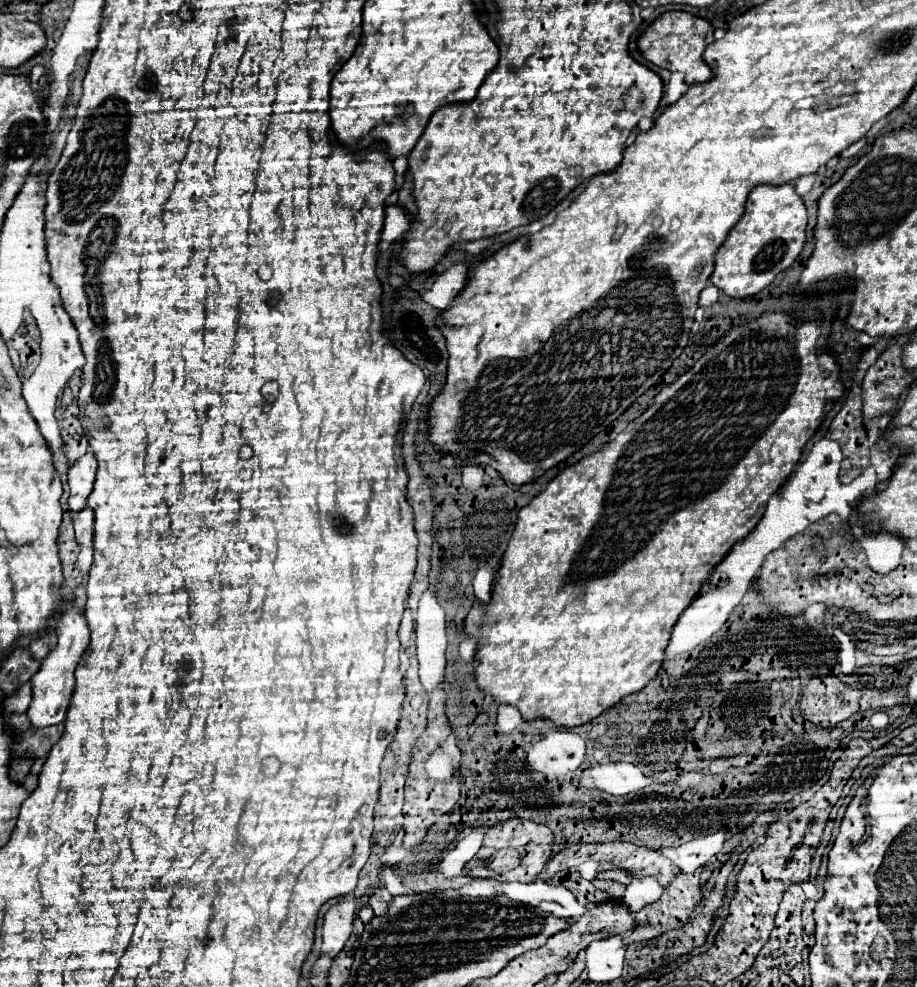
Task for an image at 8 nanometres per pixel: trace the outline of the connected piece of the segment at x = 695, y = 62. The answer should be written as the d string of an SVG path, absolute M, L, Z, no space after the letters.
M669 11L651 23L651 27L639 37L639 49L645 59L667 71L679 71L685 75L687 85L699 85L711 81L711 67L703 61L705 47L713 41L713 27L709 21L685 11Z

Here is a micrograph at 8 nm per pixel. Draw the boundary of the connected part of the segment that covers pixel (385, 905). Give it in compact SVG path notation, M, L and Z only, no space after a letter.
M375 889L373 895L369 897L369 905L375 911L375 915L385 915L389 909L389 903L393 901L393 895L387 889Z

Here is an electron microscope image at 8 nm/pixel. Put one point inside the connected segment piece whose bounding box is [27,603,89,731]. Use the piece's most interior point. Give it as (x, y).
(53, 684)

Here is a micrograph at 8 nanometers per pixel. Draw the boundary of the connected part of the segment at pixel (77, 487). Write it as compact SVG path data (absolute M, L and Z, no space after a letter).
M91 451L71 465L69 469L69 487L71 487L69 509L71 511L79 511L87 507L87 497L93 491L93 483L95 483L95 469L97 469L97 459Z

